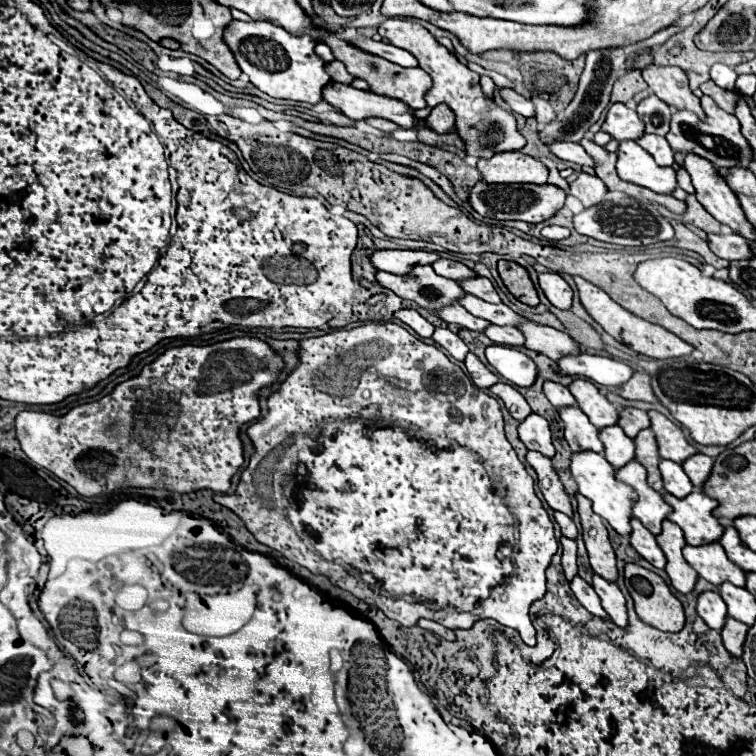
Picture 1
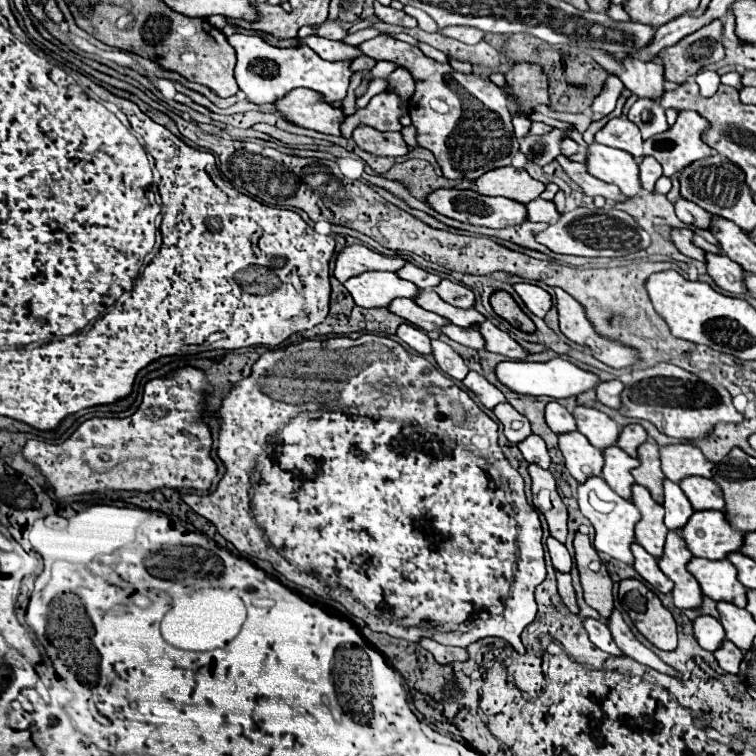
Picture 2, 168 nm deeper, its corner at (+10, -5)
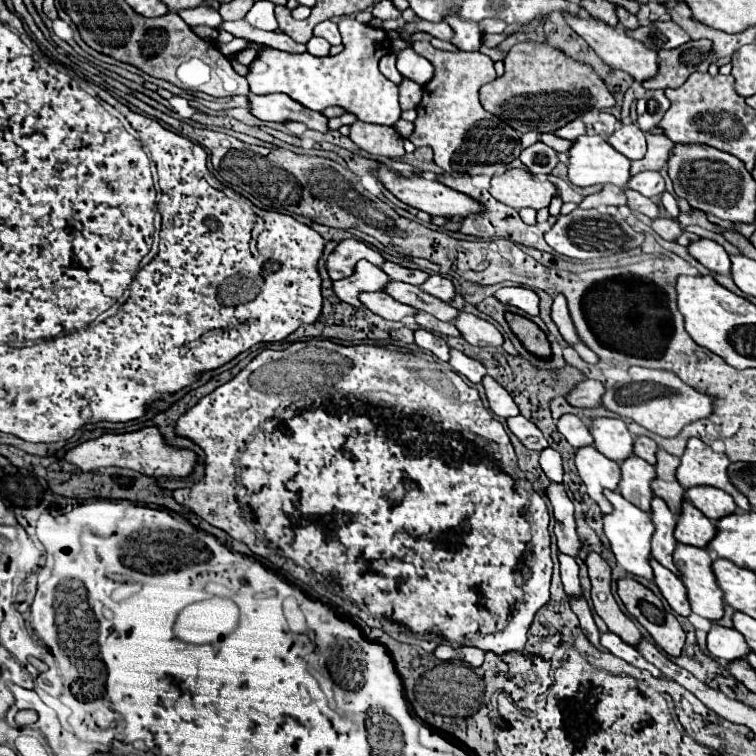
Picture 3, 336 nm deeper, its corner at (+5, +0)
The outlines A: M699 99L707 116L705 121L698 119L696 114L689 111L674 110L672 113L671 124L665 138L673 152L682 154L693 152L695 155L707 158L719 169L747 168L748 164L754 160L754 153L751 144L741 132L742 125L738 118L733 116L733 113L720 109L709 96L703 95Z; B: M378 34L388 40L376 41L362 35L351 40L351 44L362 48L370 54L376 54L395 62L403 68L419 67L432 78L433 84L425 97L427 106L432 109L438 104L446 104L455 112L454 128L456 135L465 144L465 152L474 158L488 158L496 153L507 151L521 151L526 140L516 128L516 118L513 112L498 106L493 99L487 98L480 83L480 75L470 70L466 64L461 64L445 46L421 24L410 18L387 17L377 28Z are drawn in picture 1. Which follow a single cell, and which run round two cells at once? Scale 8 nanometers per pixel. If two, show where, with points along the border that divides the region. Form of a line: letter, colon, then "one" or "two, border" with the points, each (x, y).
A: one
B: two, border (389, 44), (392, 43), (406, 49), (416, 59), (419, 66)

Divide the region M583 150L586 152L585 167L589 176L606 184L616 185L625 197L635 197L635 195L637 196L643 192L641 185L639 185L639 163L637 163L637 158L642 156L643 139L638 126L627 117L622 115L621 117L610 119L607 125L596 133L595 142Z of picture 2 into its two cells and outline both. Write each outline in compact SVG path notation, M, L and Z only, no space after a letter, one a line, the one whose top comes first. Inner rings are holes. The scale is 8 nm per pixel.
M623 115L610 119L607 125L596 133L595 142L630 153L632 158L642 156L643 139L641 131L636 124Z
M594 142L583 149L586 152L585 167L589 176L606 184L614 184L625 197L635 197L643 192L639 185L639 163L630 153Z

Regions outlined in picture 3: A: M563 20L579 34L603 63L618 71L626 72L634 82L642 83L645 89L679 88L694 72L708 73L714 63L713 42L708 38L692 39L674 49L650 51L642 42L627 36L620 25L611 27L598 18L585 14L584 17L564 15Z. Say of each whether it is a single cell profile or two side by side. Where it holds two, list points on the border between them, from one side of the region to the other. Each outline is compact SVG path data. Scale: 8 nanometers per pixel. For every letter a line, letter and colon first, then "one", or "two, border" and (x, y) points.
A: two, border (658, 52), (658, 70), (653, 77), (641, 82)

